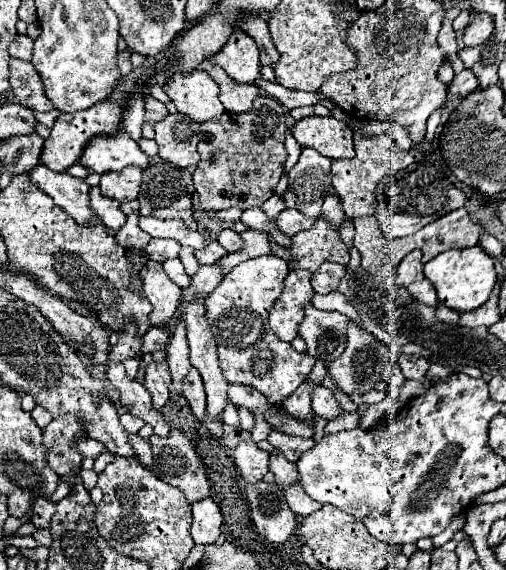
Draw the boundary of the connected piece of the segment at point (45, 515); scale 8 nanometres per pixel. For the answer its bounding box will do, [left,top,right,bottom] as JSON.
[32,497,56,529]

